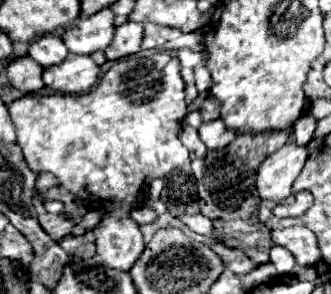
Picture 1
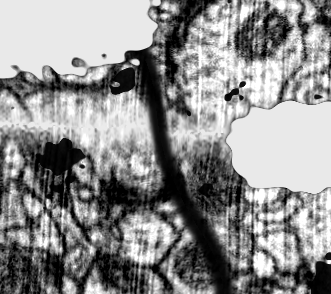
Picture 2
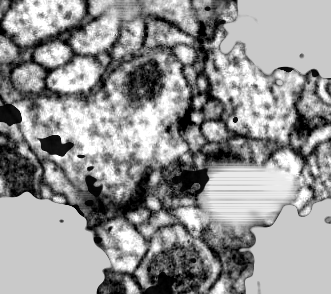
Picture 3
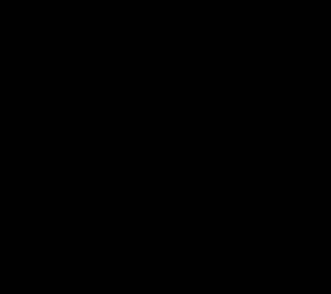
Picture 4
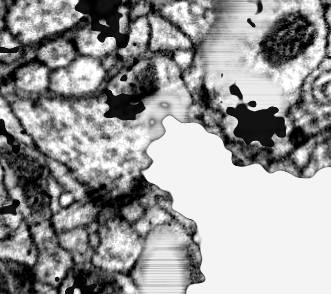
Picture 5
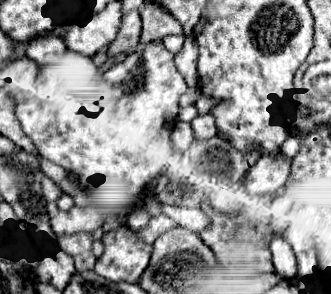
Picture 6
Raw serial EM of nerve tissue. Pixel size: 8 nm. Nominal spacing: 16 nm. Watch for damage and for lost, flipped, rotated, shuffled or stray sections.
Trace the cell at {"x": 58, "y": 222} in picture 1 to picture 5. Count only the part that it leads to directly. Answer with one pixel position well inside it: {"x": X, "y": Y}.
{"x": 63, "y": 220}

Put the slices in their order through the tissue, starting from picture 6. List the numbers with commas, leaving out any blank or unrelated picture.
6, 5, 3, 2, 1

